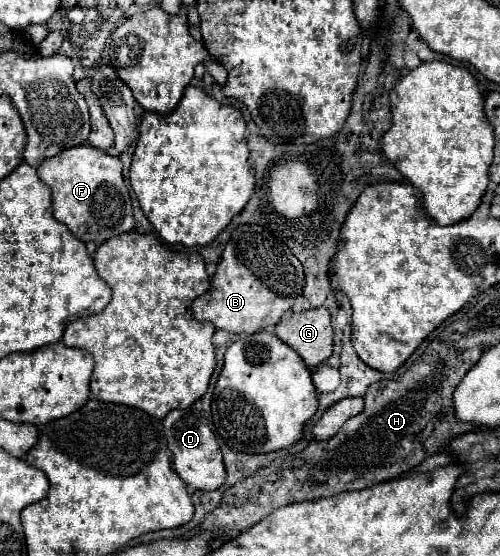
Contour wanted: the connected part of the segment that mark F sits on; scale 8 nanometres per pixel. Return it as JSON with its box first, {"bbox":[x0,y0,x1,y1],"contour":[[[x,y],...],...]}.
{"bbox":[38,145,154,243],"contour":[[[76,145],[60,151],[56,157],[48,157],[38,165],[38,177],[52,189],[52,213],[64,223],[72,235],[80,241],[104,243],[106,239],[126,233],[134,227],[136,231],[154,231],[144,217],[140,205],[134,199],[134,217],[130,191],[126,195],[126,183],[122,177],[120,157],[108,155],[90,145]]]}

